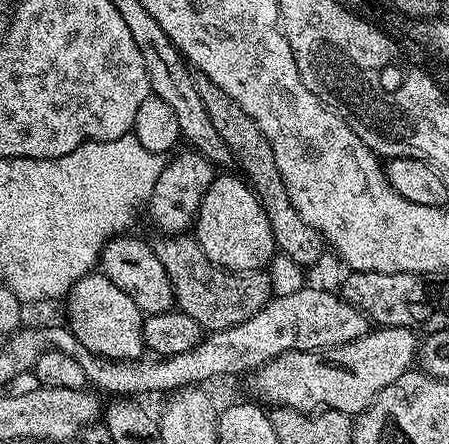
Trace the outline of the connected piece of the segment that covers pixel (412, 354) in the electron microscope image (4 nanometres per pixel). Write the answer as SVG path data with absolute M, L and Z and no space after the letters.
M410 326L368 330L357 341L330 351L287 351L254 372L251 387L260 404L318 413L324 408L357 417L397 377L417 363L420 340Z

